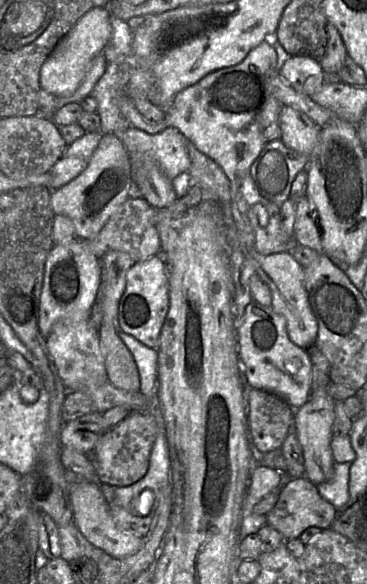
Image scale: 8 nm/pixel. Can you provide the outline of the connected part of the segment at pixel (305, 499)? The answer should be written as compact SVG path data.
M306 477L291 479L279 491L279 498L274 508L266 514L267 524L276 529L285 541L299 539L307 528L328 529L336 516L336 508L319 493L317 486Z

